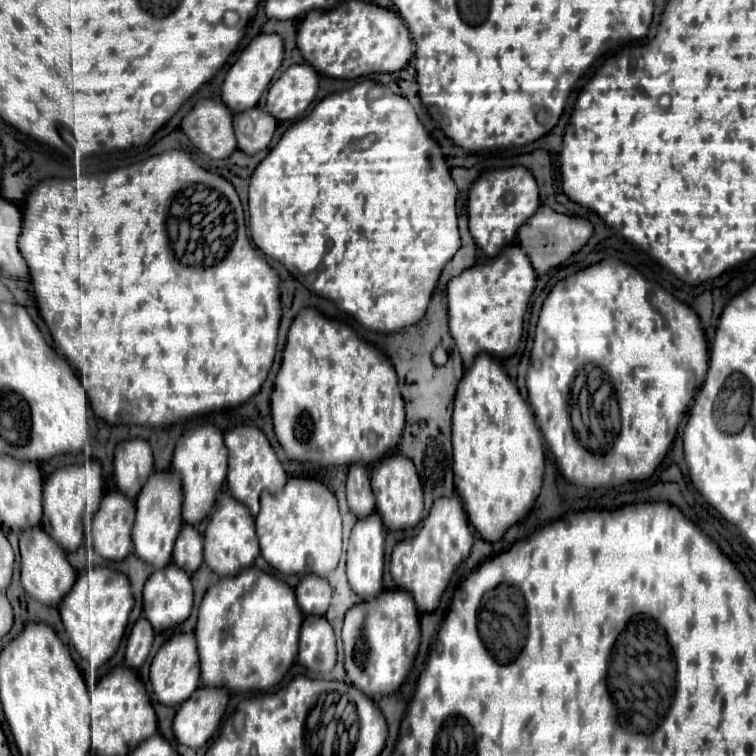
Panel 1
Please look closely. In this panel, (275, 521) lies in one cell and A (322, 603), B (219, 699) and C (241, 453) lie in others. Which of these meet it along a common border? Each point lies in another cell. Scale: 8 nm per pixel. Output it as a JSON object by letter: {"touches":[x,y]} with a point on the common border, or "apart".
{"A":{"touches":[314,574]},"B":"apart","C":{"touches":[269,492]}}

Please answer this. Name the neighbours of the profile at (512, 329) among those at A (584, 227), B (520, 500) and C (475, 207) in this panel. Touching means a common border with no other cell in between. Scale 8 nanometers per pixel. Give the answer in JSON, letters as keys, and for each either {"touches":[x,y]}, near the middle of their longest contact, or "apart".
{"A":{"touches":[528,257]},"B":{"touches":[481,354]},"C":{"touches":[500,250]}}

